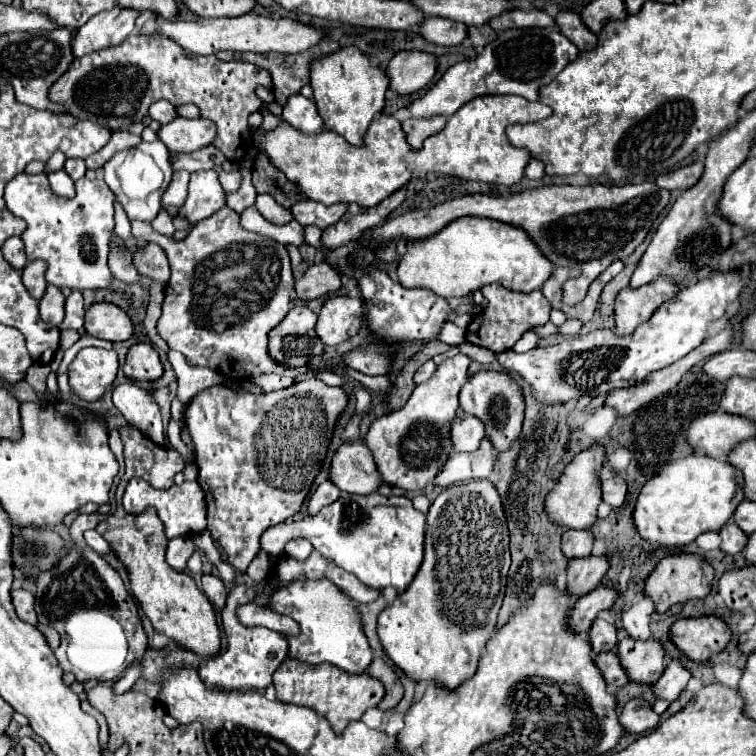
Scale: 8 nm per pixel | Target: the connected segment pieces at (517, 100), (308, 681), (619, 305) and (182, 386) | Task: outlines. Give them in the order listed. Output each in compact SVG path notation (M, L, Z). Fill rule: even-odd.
M479 96L467 102L455 116L449 116L445 128L429 136L419 152L407 148L401 124L391 114L379 114L363 134L363 146L351 146L343 136L331 130L319 134L305 134L287 122L275 130L257 130L253 146L265 152L271 164L281 170L309 200L331 206L335 202L357 202L359 206L379 204L413 178L425 178L429 172L445 176L459 176L467 180L515 184L523 178L529 162L527 150L509 144L506 128L510 124L526 124L545 119L552 114L549 106L539 101L528 101L521 96Z
M287 658L273 674L273 686L277 688L277 700L291 702L299 706L313 708L315 712L321 712L335 732L341 732L351 720L359 720L367 708L373 708L381 702L385 688L381 680L369 676L369 674L349 674L341 668L335 668L333 664L307 664L297 658Z
M657 278L641 288L623 288L615 300L615 334L627 336L639 324L647 322L653 312L671 296L679 284L671 278Z
M167 352L169 354L169 362L173 364L173 370L177 374L177 382L179 382L179 392L177 398L187 404L193 396L197 396L201 390L221 384L225 382L225 376L219 374L217 370L209 370L209 368L191 368L187 364L187 360L183 360L183 356L179 352Z

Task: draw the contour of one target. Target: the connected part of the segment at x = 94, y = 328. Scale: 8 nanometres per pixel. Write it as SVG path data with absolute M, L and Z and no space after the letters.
M95 302L85 312L85 330L91 336L109 342L121 342L133 336L133 322L119 306L109 302Z

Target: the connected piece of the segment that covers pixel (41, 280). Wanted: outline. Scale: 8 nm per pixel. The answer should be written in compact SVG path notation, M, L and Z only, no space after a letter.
M35 260L35 262L29 262L29 264L23 268L23 272L21 272L21 274L23 274L23 284L25 284L25 288L27 288L29 294L35 296L37 300L43 298L45 288L47 288L45 270L47 270L47 262Z

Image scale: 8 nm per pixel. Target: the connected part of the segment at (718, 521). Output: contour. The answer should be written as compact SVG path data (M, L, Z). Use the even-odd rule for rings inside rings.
M695 454L679 458L667 464L653 480L643 486L633 512L635 526L649 542L657 542L669 548L685 546L699 534L719 530L729 522L737 508L735 496L741 488L739 480L743 480L741 470L725 460Z

